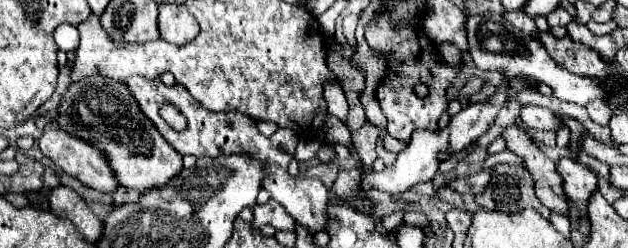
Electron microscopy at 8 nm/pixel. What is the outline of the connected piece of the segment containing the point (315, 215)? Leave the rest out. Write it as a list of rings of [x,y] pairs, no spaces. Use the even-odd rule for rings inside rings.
[[[130,77],[126,79],[126,85],[130,87],[134,99],[138,99],[138,105],[142,105],[142,111],[152,119],[156,129],[162,133],[162,137],[180,153],[180,155],[194,155],[196,159],[200,157],[230,157],[230,155],[244,155],[250,159],[256,159],[264,165],[264,179],[262,187],[270,193],[272,199],[276,199],[298,223],[312,231],[320,231],[326,227],[326,207],[330,203],[330,191],[318,181],[318,179],[298,179],[288,173],[288,163],[294,157],[294,143],[298,145],[298,137],[294,131],[278,129],[272,137],[264,137],[256,121],[250,119],[248,115],[242,115],[238,111],[228,111],[228,113],[212,113],[206,111],[182,85],[164,85],[160,79],[146,79],[146,77]],[[164,103],[174,105],[186,119],[188,127],[184,131],[172,129],[162,117],[160,117],[160,107]]]

